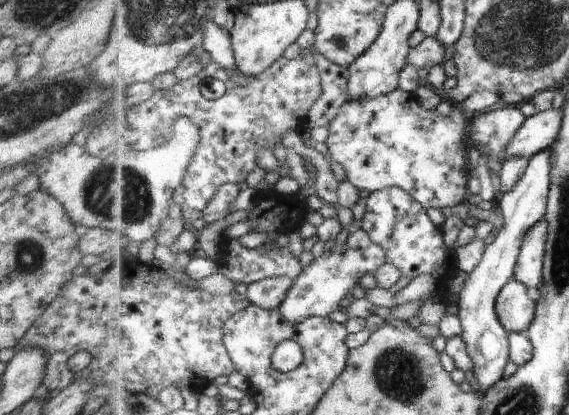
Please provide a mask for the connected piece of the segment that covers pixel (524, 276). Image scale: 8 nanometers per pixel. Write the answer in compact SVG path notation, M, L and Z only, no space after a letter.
M544 218L542 222L536 224L533 230L528 232L521 250L515 279L526 284L528 288L542 289L545 284L548 234L548 219Z

